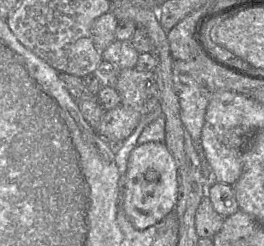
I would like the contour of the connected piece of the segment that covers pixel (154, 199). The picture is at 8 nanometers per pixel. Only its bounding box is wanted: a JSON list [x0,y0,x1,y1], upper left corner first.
[124,142,178,230]

